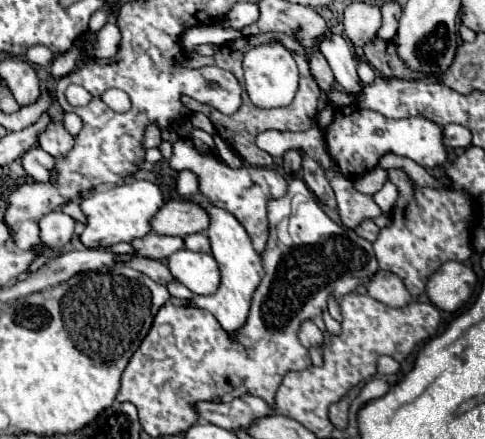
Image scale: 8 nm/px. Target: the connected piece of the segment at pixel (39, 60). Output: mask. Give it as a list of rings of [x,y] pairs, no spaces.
[[[35,45],[27,51],[27,59],[37,65],[47,65],[53,59],[53,53],[45,45]]]

